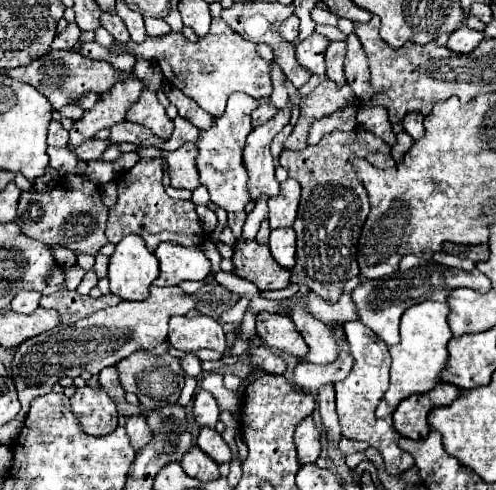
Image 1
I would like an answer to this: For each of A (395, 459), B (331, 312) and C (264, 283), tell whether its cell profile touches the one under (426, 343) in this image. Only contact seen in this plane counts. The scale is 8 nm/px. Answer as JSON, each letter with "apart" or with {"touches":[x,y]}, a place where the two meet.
{"A":{"touches":[387,387]},"B":"apart","C":"apart"}

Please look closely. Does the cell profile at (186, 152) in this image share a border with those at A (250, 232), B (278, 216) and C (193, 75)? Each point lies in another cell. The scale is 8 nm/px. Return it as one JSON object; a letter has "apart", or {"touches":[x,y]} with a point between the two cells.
{"A":"apart","B":"apart","C":"apart"}

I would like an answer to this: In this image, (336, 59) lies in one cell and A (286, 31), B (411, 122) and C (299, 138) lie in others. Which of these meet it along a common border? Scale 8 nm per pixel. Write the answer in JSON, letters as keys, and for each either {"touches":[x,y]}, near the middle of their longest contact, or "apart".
{"A":"apart","B":"apart","C":{"touches":[334,82]}}

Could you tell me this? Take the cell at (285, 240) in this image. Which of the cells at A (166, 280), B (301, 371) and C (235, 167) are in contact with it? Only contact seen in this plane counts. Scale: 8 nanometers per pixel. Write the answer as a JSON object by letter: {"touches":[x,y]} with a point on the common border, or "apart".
{"A":"apart","B":"apart","C":"apart"}

